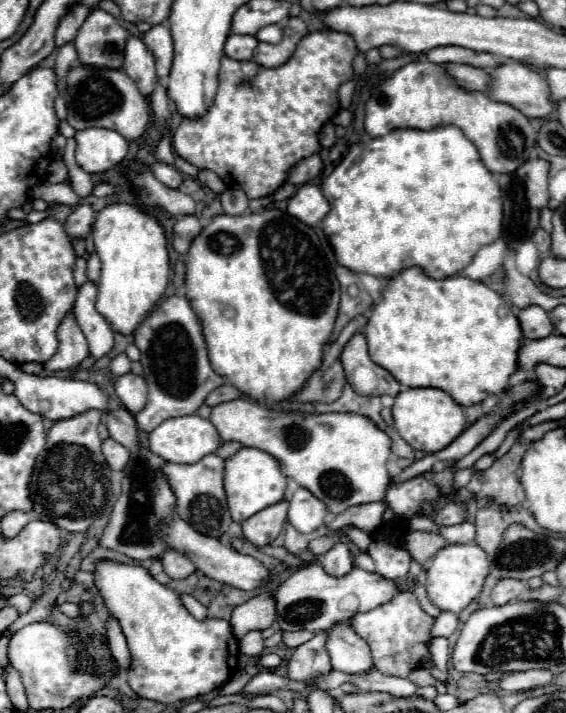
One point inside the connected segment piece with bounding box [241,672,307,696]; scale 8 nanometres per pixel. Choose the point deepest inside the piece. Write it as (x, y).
(266, 682)

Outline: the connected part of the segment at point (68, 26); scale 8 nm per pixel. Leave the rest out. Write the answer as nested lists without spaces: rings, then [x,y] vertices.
[[[83,4],[71,6],[71,10],[65,14],[65,18],[61,20],[61,24],[59,24],[59,28],[57,28],[55,44],[57,44],[57,46],[63,46],[63,44],[73,42],[75,36],[77,36],[77,32],[79,32],[79,28],[83,26],[87,14],[89,14],[87,6],[83,6]]]

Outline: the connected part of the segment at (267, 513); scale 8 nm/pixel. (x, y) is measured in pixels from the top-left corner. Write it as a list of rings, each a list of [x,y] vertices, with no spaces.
[[[283,498],[281,502],[267,506],[265,510],[253,514],[241,524],[245,538],[253,542],[255,546],[271,544],[279,536],[287,520],[287,510],[289,510],[289,498]]]

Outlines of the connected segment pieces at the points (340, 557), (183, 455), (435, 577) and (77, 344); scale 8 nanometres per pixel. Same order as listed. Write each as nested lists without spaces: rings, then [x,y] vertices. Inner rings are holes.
[[[335,544],[327,554],[321,556],[321,566],[329,576],[345,576],[353,568],[353,558],[347,544]]]
[[[195,414],[169,418],[149,434],[151,452],[155,452],[157,456],[161,456],[163,460],[173,462],[173,464],[195,464],[203,456],[213,454],[219,448],[219,444],[221,444],[221,440],[219,440],[217,428],[207,418],[201,418]]]
[[[475,542],[451,544],[451,546],[441,548],[433,556],[431,566],[427,568],[427,594],[437,608],[459,614],[465,606],[469,606],[469,602],[473,598],[477,598],[481,594],[487,574],[489,574],[489,562],[487,562],[487,554],[481,546],[477,546]]]
[[[69,314],[63,320],[57,334],[59,334],[59,350],[45,366],[47,368],[79,368],[83,360],[89,358],[89,348],[73,314]]]

